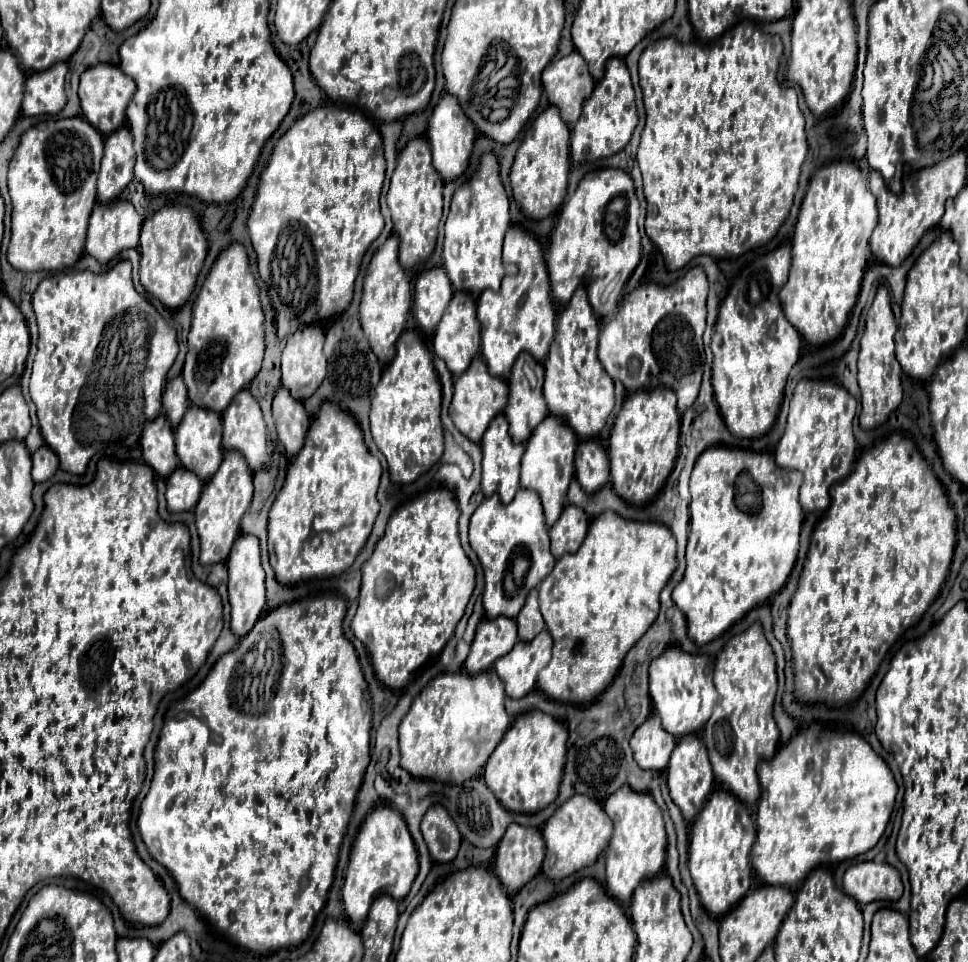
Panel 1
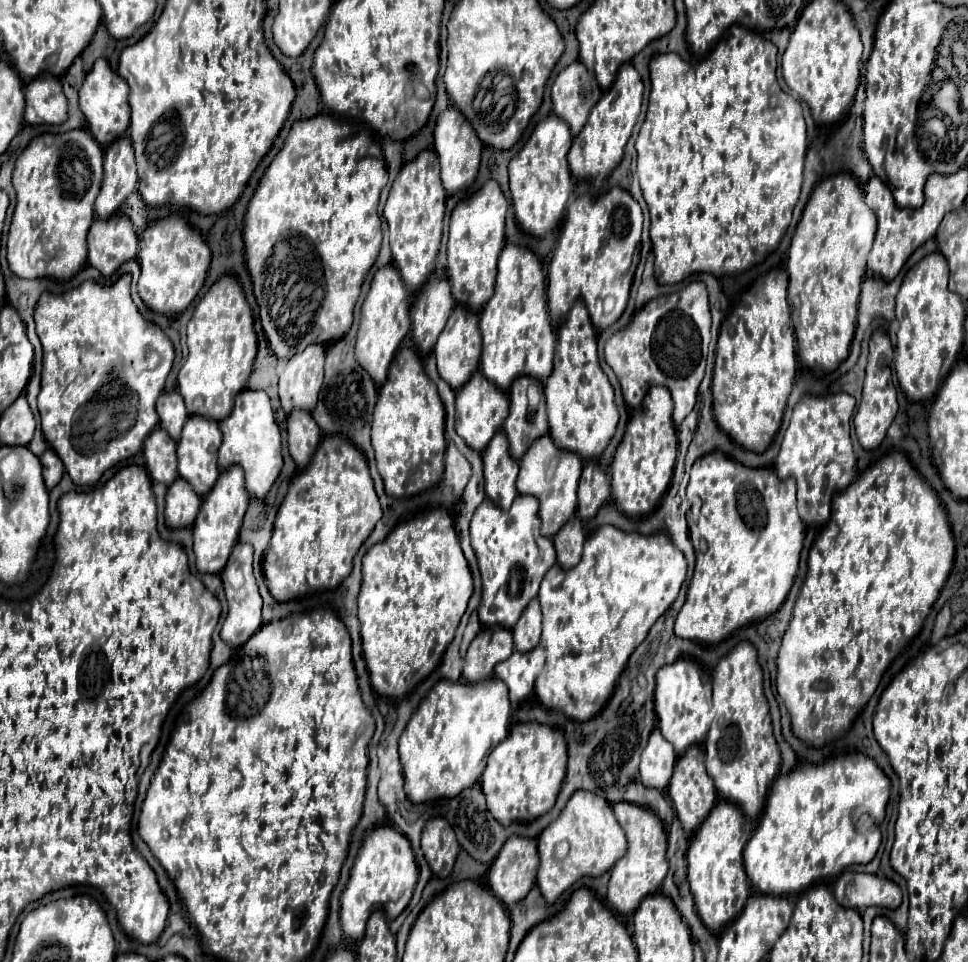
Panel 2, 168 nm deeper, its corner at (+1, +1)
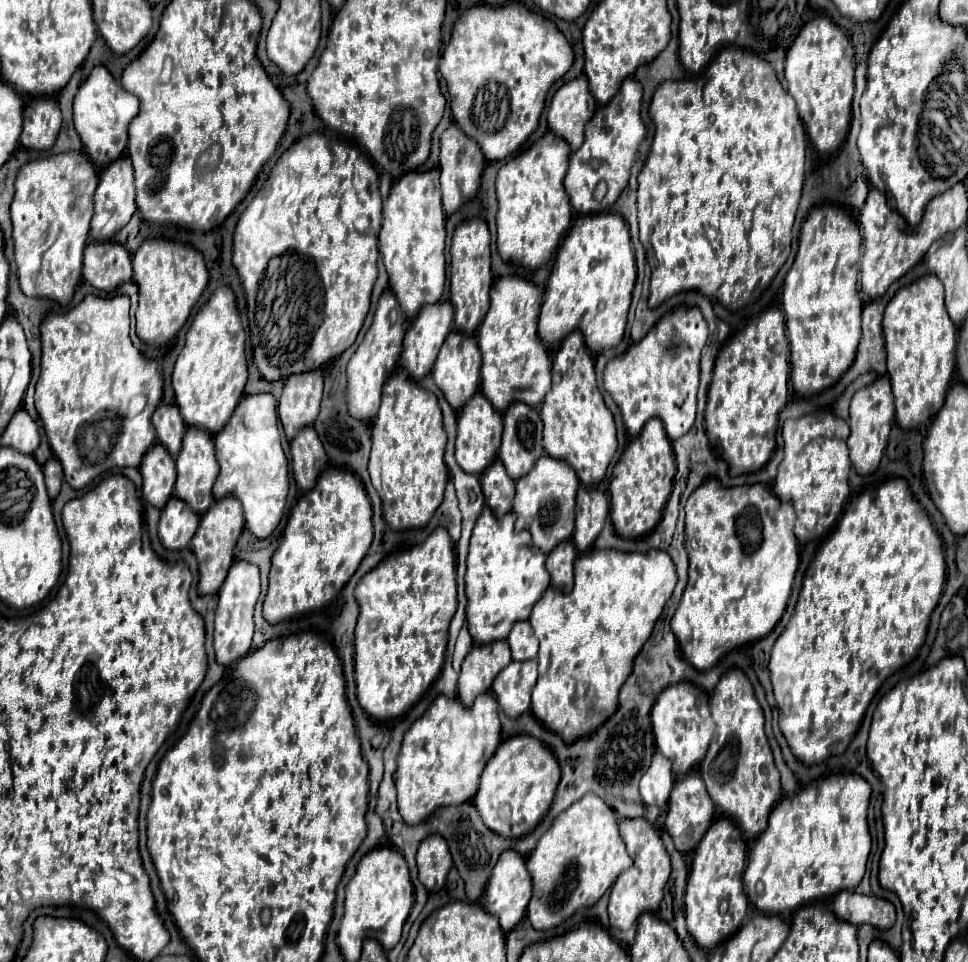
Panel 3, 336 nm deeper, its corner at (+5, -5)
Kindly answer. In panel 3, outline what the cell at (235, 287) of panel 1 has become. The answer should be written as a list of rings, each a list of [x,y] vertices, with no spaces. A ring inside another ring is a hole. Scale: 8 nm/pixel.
[[[220,287],[208,299],[208,303],[194,317],[186,345],[176,361],[172,373],[172,385],[176,391],[176,405],[182,411],[182,419],[190,427],[198,427],[216,435],[230,421],[234,407],[244,395],[244,383],[248,377],[244,355],[244,329],[238,317],[236,299],[230,287]]]

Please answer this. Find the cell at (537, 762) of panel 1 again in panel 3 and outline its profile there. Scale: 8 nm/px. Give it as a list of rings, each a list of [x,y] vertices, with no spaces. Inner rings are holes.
[[[516,735],[506,739],[488,761],[474,797],[474,807],[490,831],[506,839],[518,839],[540,823],[544,813],[550,809],[558,783],[560,767],[552,751],[536,737]]]

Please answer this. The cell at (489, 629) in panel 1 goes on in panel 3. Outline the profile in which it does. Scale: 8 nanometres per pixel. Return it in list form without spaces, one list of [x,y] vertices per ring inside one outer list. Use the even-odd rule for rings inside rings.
[[[506,641],[472,647],[472,651],[462,661],[458,677],[458,699],[466,707],[472,707],[478,695],[490,691],[492,681],[510,661],[512,657]]]

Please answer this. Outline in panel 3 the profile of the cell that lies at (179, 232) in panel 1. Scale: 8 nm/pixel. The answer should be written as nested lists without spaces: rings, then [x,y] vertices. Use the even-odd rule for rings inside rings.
[[[150,239],[140,245],[140,249],[132,255],[134,267],[134,283],[140,291],[140,303],[136,309],[136,333],[138,337],[156,347],[172,345],[182,325],[188,321],[192,307],[204,293],[208,285],[208,269],[204,265],[202,255],[194,249],[164,241],[164,239]]]

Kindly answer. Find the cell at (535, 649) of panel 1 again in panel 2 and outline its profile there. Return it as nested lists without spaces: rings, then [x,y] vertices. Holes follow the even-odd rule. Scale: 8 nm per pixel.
[[[538,645],[530,653],[514,649],[514,653],[506,661],[494,667],[494,675],[506,683],[512,703],[520,703],[532,693],[534,681],[542,671],[544,661],[546,661],[546,651]]]

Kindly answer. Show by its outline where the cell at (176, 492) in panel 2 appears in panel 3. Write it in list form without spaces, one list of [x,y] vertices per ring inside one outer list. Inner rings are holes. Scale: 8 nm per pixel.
[[[172,497],[168,505],[162,509],[162,517],[158,523],[160,543],[168,551],[182,551],[190,547],[190,539],[198,529],[198,515],[180,499]]]

